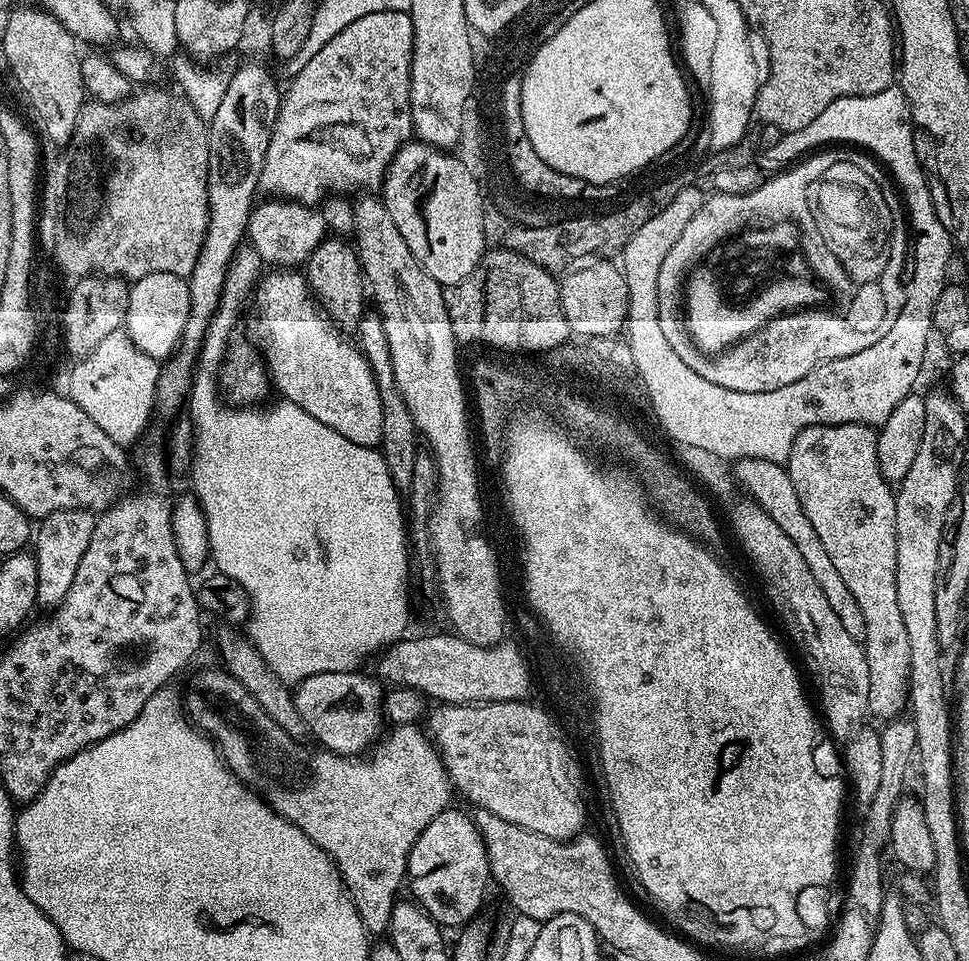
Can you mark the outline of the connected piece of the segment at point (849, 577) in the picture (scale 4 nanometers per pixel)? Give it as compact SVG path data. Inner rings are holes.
M819 424L818 426L810 426L806 430L802 430L802 434L798 434L798 438L792 443L786 467L790 474L790 482L794 482L794 491L798 494L798 502L802 504L802 510L806 512L806 518L810 520L810 526L814 526L814 534L818 534L819 541L826 548L826 554L830 554L830 562L834 562L838 574L842 574L842 582L846 582L846 590L850 590L850 594L854 594L854 602L858 602L858 610L862 610L862 618L866 620L866 634L862 641L862 647L869 662L868 711L872 716L876 715L880 722L887 722L899 717L909 703L911 662L910 641L908 635L906 635L906 625L902 623L902 610L898 610L898 590L896 589L896 493L893 485L885 480L883 474L880 473L878 450L876 449L877 435L877 429L867 424Z

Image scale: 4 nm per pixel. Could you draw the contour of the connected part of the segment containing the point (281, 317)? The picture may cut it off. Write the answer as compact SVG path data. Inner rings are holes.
M272 270L267 273L257 283L254 289L254 300L256 296L256 336L260 339L258 343L259 351L262 353L263 359L266 361L266 367L270 377L270 384L273 389L276 388L281 393L279 394L283 399L300 404L302 410L306 410L306 414L310 414L312 418L318 418L318 422L322 422L326 426L330 426L330 430L338 430L338 434L342 434L342 438L350 438L350 442L354 442L358 446L366 446L367 448L376 448L377 445L383 441L382 422L384 415L382 414L382 398L378 394L378 386L374 382L374 374L370 370L368 360L365 358L363 352L351 339L348 340L343 331L337 328L323 311L318 307L313 295L308 291L308 281L304 279L303 275L296 270Z

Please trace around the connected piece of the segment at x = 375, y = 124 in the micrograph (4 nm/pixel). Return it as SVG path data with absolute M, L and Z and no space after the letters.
M382 10L350 22L342 34L334 34L322 50L307 57L292 85L282 92L266 158L260 167L258 188L272 198L295 200L316 206L329 194L364 194L384 183L384 175L402 144L413 135L410 106L410 66L414 28L408 12Z

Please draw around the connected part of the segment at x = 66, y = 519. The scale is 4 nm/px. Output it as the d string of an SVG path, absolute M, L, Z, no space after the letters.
M88 510L56 512L39 521L34 532L34 555L38 566L37 605L55 606L64 599L70 582L74 582L78 562L82 562L82 554L86 554L86 546L90 546L90 538L95 525L93 513Z

